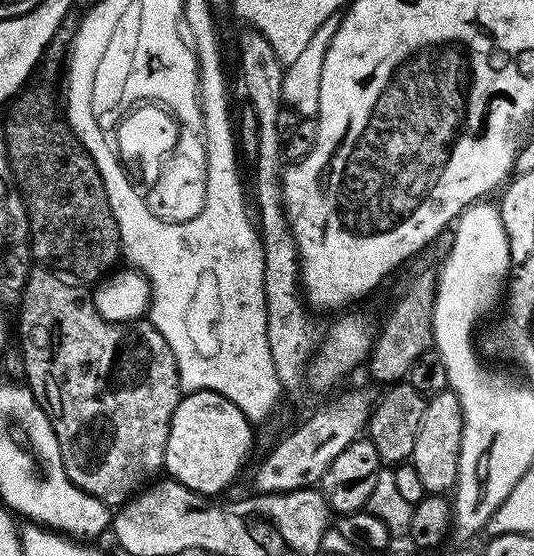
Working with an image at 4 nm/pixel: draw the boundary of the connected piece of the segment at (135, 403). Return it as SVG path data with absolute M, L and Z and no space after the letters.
M46 267L32 268L24 285L22 302L19 312L19 346L25 365L25 384L31 390L35 400L43 406L51 419L51 426L59 440L63 470L69 479L79 489L84 489L89 495L101 499L109 507L119 507L131 500L152 479L160 476L165 459L165 447L169 439L169 427L173 419L173 411L177 407L181 390L179 387L179 368L173 359L173 351L169 343L146 320L137 321L107 321L97 311L92 294L82 284L76 283L58 273L51 272Z

